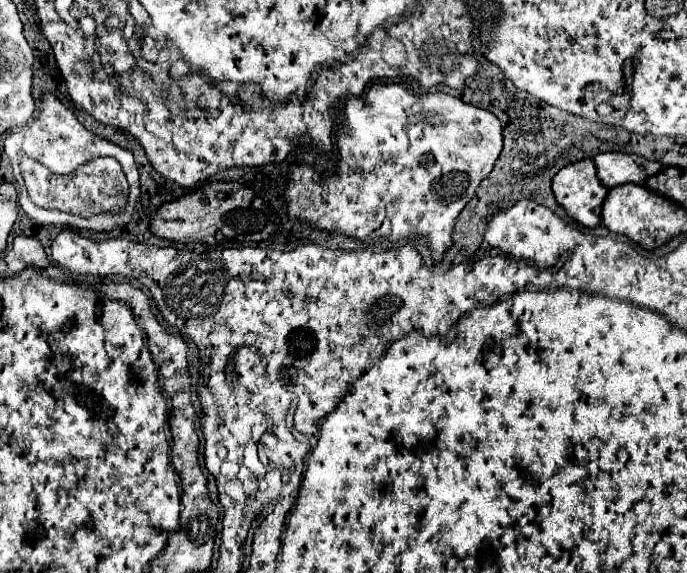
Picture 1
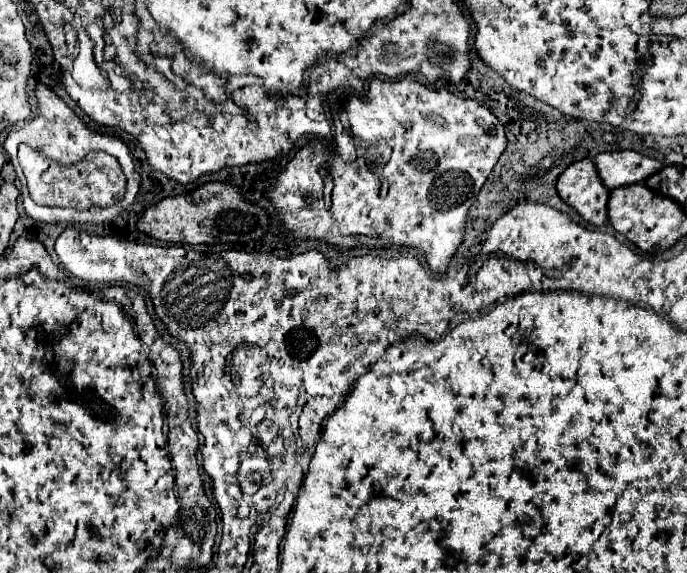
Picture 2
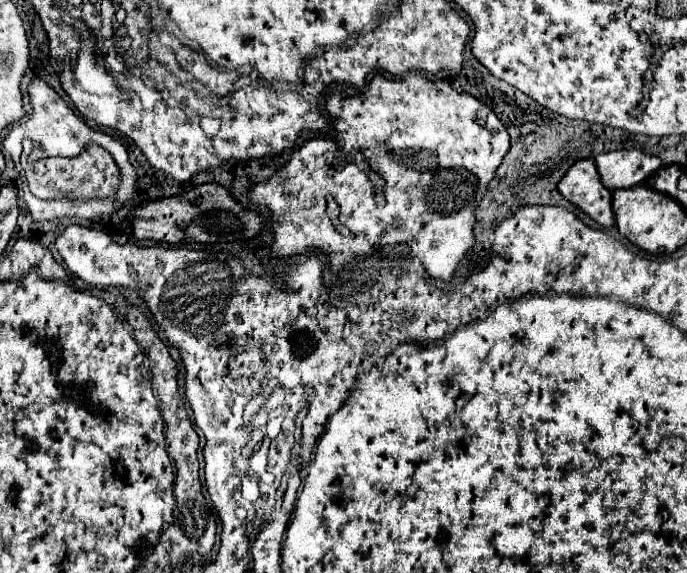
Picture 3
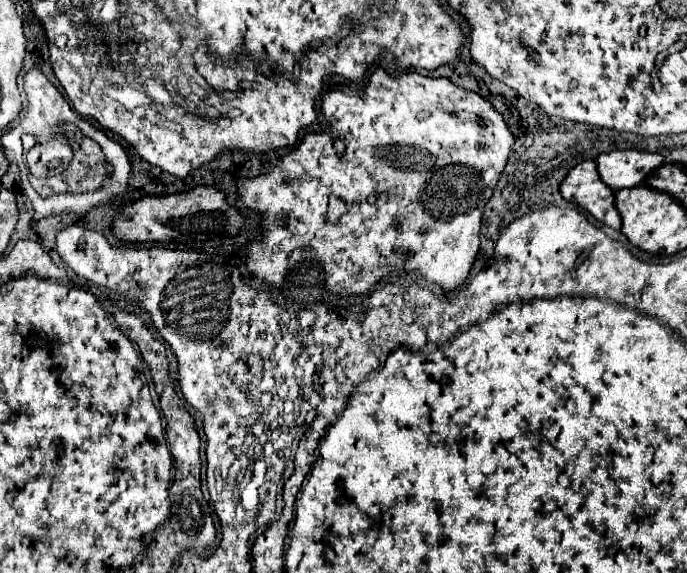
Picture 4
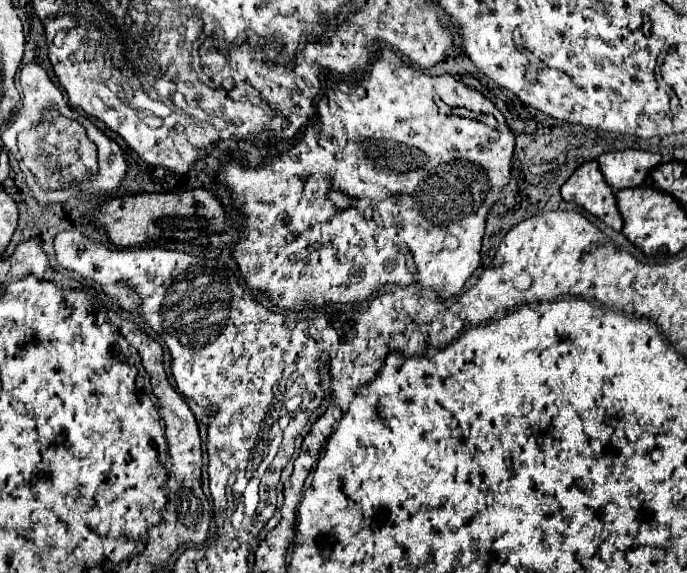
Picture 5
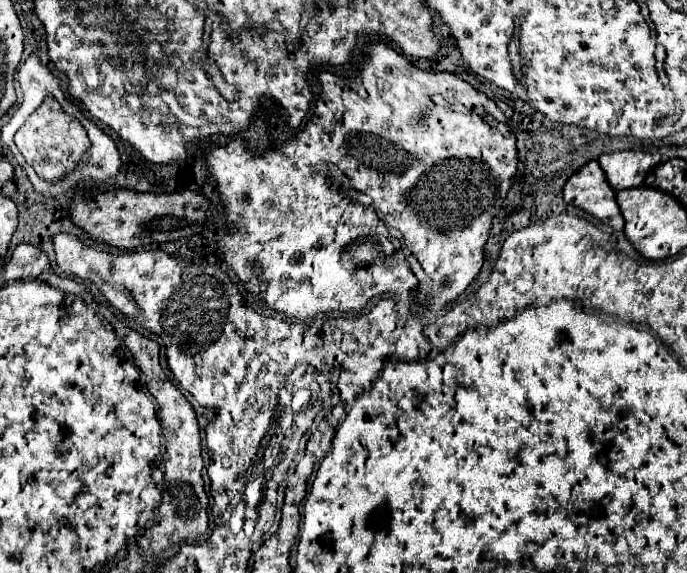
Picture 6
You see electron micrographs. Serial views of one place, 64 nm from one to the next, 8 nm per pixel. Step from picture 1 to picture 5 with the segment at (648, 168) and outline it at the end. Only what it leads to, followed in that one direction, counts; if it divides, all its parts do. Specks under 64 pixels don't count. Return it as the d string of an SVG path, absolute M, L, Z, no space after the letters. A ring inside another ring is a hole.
M622 150L600 154L598 164L606 184L618 192L624 188L640 186L648 172L662 164L662 156L646 150Z

